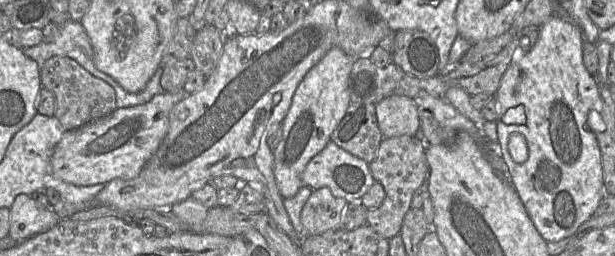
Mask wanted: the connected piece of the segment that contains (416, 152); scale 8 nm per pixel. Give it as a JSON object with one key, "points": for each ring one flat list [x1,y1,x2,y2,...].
{"points":[[408,135,384,138,380,143,376,158,369,167,374,180,383,186,385,198,380,207,367,211,367,225,389,240,400,234,403,219,411,209,413,194,428,180,425,142,417,136]]}

